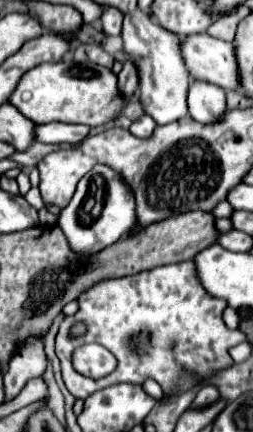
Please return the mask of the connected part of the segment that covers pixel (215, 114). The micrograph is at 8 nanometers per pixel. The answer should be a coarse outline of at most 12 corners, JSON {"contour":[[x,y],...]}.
{"contour":[[191,81],[189,113],[213,123],[225,113],[225,91]]}

